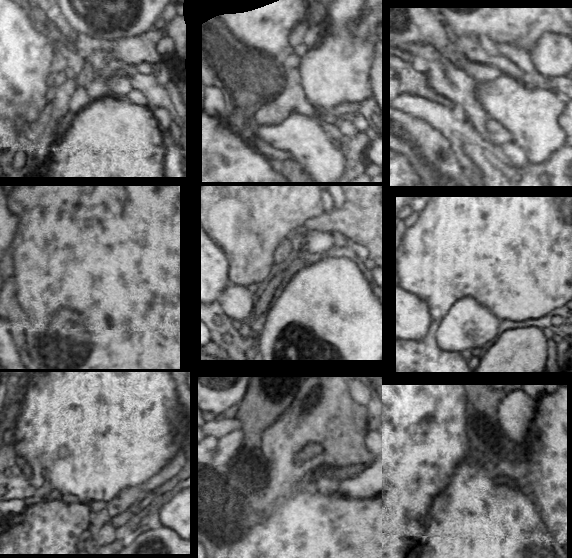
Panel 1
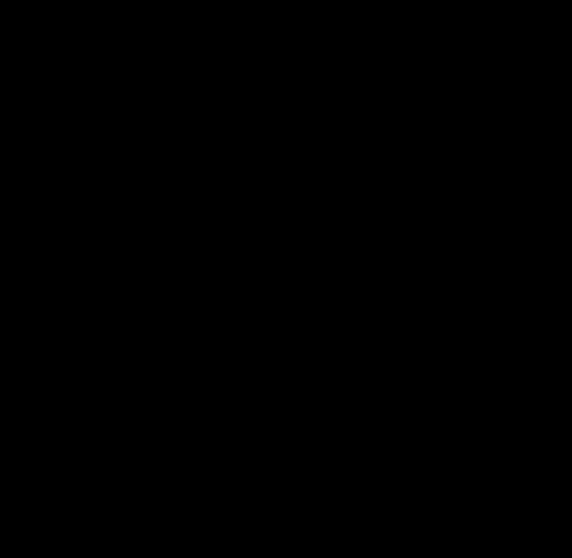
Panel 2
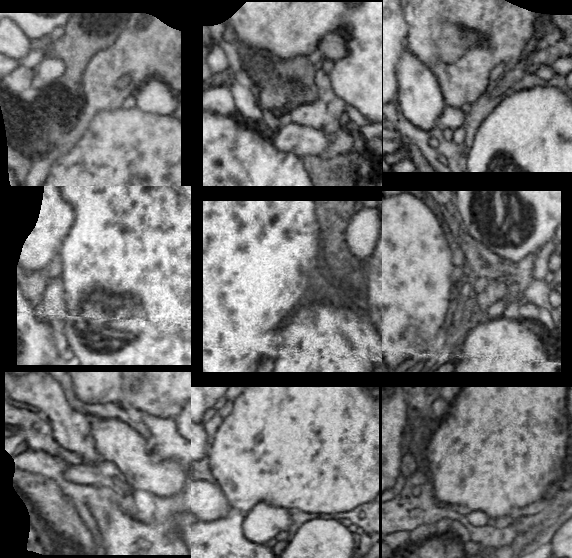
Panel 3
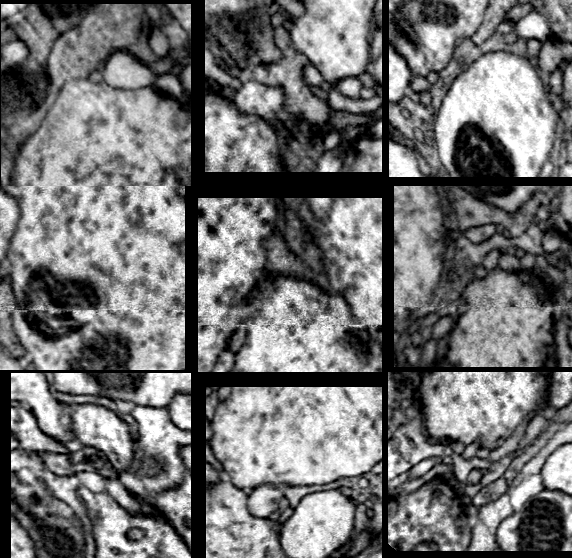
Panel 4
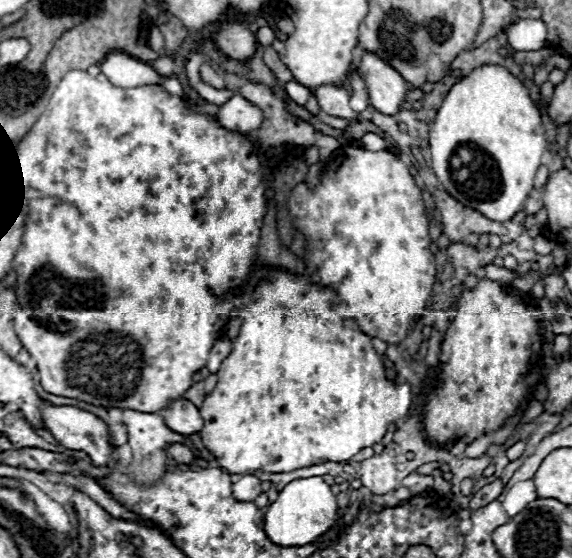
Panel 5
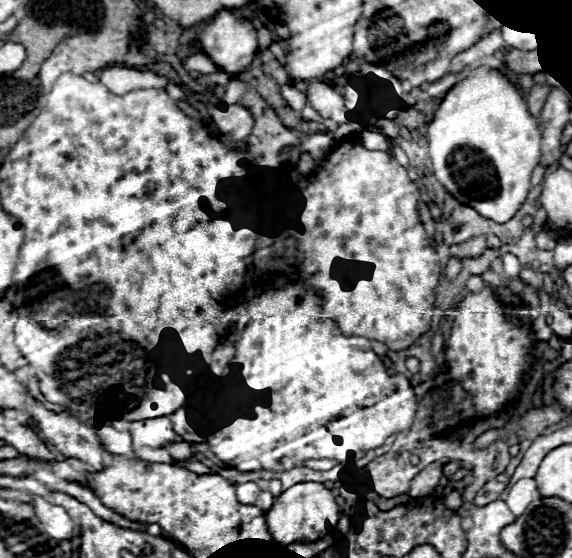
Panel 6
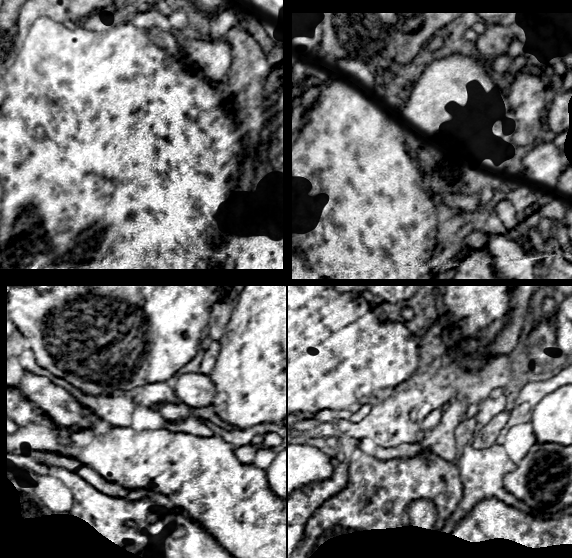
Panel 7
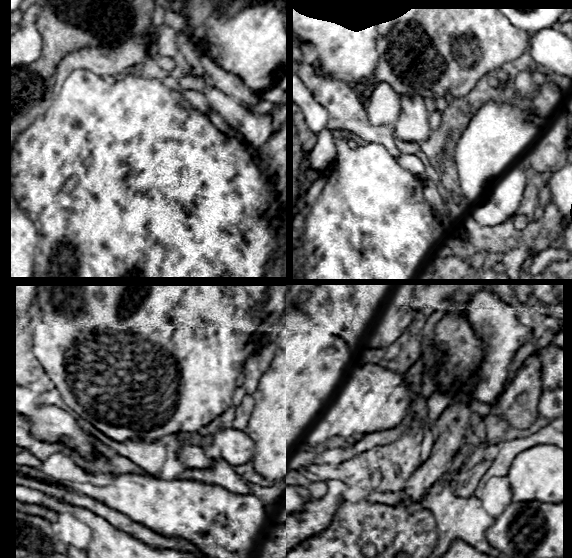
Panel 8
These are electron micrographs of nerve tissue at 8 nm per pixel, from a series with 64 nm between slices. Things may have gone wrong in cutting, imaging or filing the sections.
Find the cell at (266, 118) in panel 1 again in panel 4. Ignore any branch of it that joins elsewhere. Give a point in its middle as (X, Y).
(287, 74)

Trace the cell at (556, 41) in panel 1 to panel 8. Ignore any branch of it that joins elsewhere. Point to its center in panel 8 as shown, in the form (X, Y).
(236, 447)

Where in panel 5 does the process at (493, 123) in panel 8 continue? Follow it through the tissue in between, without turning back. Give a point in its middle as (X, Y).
(489, 140)

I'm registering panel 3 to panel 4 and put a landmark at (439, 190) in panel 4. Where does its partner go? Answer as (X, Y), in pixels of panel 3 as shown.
(450, 238)

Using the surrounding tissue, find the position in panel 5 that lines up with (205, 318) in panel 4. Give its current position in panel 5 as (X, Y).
(198, 306)

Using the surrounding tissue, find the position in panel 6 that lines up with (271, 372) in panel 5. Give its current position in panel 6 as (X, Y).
(272, 375)

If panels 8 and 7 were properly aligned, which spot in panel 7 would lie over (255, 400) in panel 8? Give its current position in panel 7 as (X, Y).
(223, 345)

